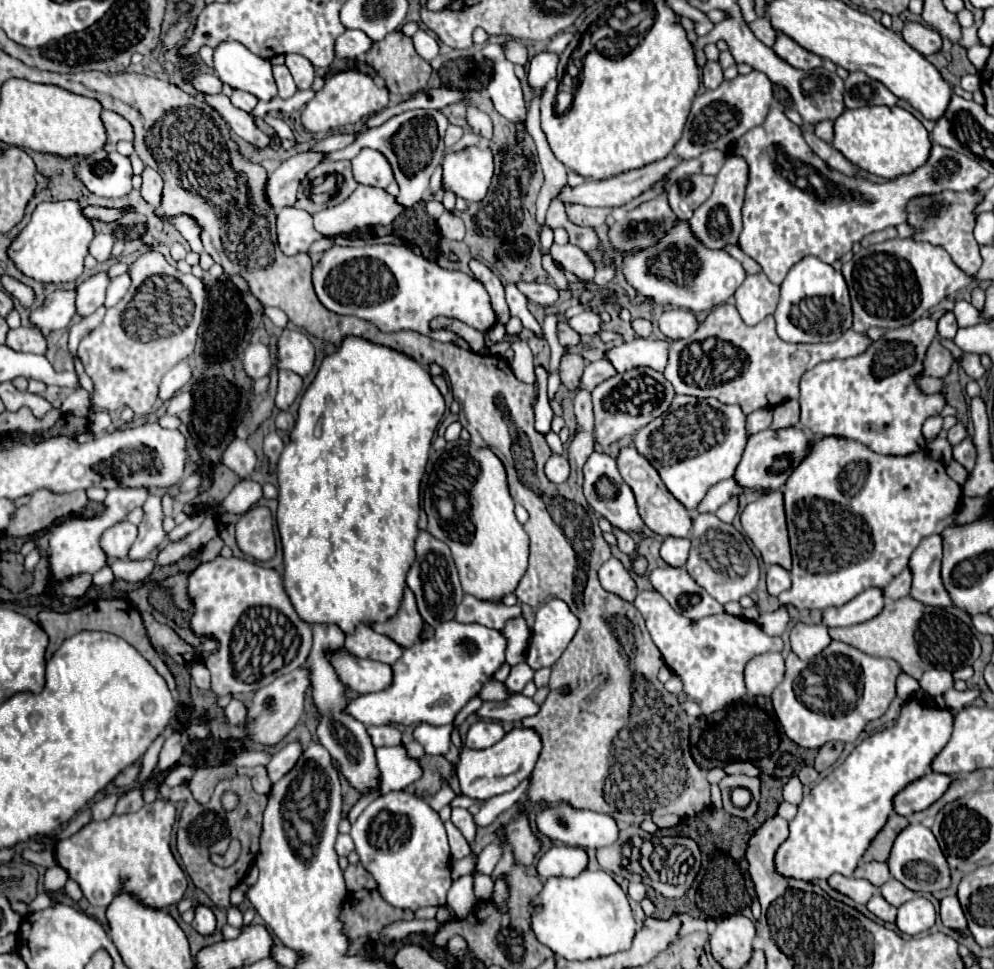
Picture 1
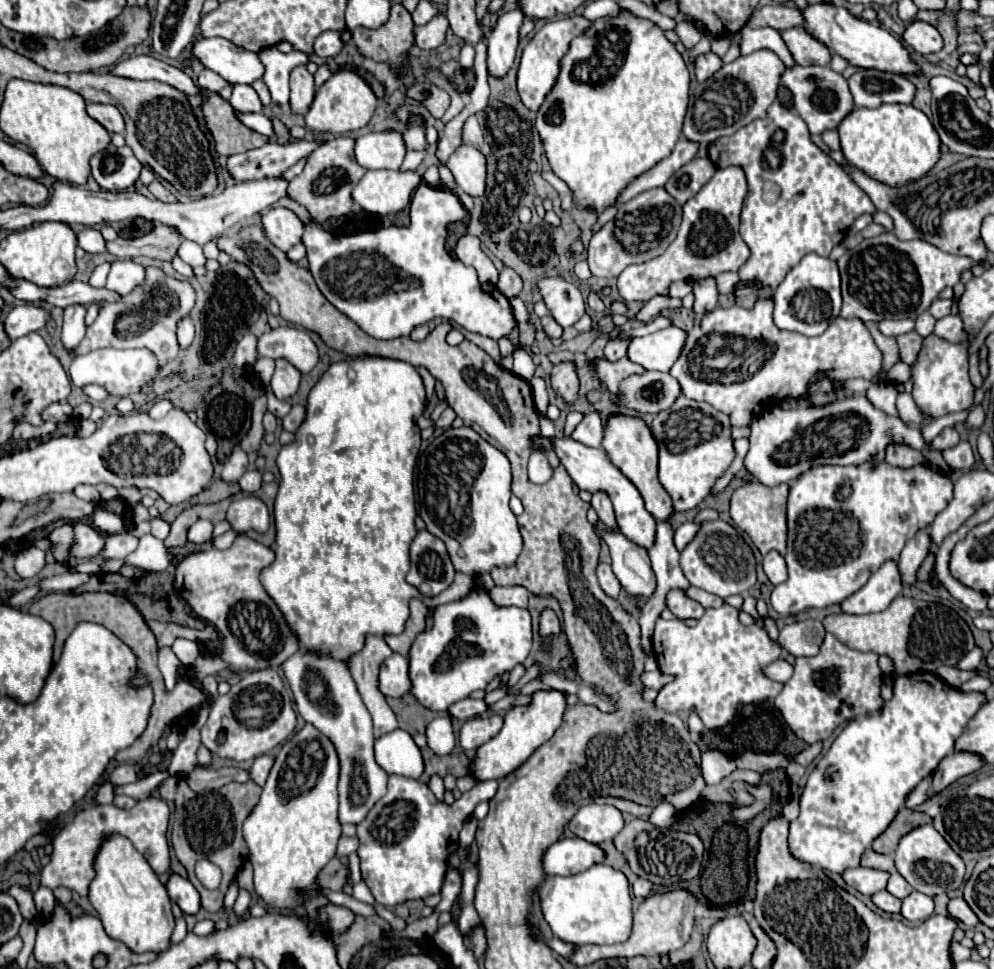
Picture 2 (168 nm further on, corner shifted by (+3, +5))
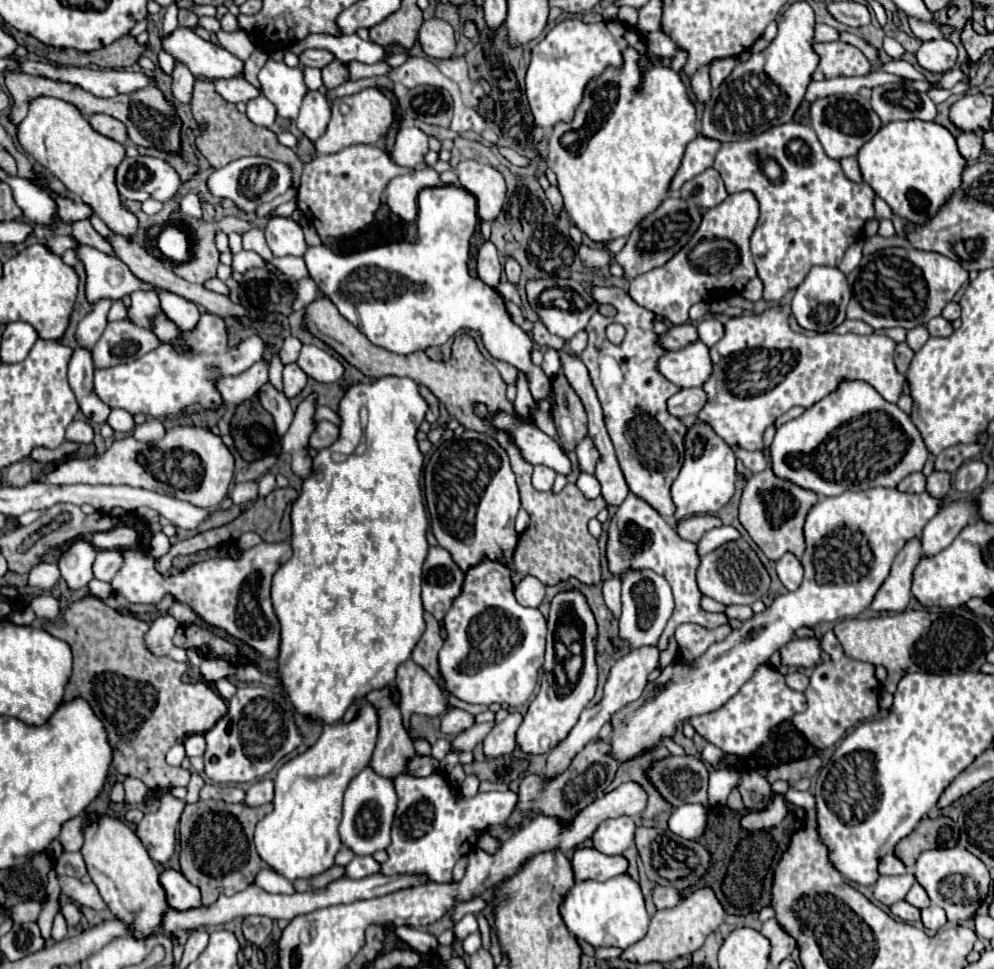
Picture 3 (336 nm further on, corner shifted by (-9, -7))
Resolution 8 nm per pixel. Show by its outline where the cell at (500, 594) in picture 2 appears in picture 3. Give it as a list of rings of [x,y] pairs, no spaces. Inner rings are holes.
[[[526,577],[518,587],[516,587],[516,601],[524,607],[538,607],[544,599],[544,585],[536,581],[534,577]]]

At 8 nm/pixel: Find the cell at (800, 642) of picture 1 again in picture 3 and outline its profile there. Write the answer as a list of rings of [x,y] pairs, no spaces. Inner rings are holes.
[[[806,637],[806,639],[792,639],[782,649],[782,663],[790,667],[816,667],[820,661],[820,639],[818,637]]]

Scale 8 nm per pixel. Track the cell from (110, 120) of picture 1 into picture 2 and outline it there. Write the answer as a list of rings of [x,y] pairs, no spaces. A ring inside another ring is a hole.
[[[88,103],[86,111],[92,119],[96,119],[100,125],[104,125],[108,129],[108,133],[124,133],[124,119],[114,105]]]

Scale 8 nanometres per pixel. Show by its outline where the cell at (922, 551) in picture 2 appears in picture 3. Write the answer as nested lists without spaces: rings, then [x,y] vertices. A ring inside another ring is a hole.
[[[974,499],[950,501],[944,509],[924,527],[920,537],[924,557],[934,557],[942,549],[946,549],[956,535],[966,527],[970,519],[976,517],[976,503]]]

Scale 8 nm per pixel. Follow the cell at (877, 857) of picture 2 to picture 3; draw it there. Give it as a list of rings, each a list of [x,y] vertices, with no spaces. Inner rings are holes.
[[[888,853],[880,861],[878,871],[880,871],[880,875],[904,875],[906,873],[906,867],[904,867],[904,863],[900,859],[896,859],[892,853]]]

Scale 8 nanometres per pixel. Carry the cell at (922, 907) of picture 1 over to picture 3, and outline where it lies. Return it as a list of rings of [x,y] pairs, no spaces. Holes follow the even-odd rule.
[[[938,905],[926,907],[922,911],[922,923],[924,923],[926,929],[934,929],[934,931],[944,927],[946,925],[946,913],[944,913],[944,909],[938,907]]]

